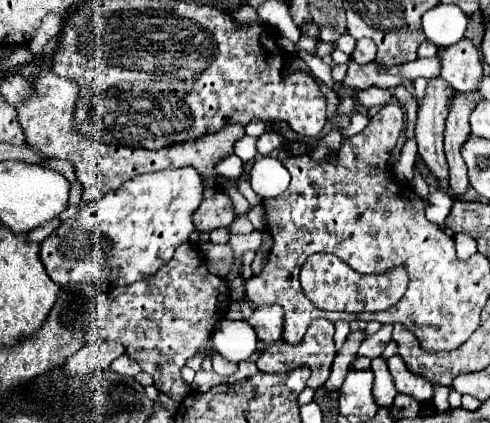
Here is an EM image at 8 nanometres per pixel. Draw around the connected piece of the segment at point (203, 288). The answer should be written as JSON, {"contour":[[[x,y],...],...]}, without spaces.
{"contour":[[[183,243],[183,247],[177,247],[173,259],[155,275],[109,291],[107,323],[101,327],[89,325],[85,329],[85,343],[99,339],[121,343],[125,355],[153,377],[157,391],[181,403],[191,391],[181,377],[181,367],[209,341],[211,331],[221,319],[223,303],[227,309],[229,289],[225,279],[207,271],[207,263],[195,245]]]}

